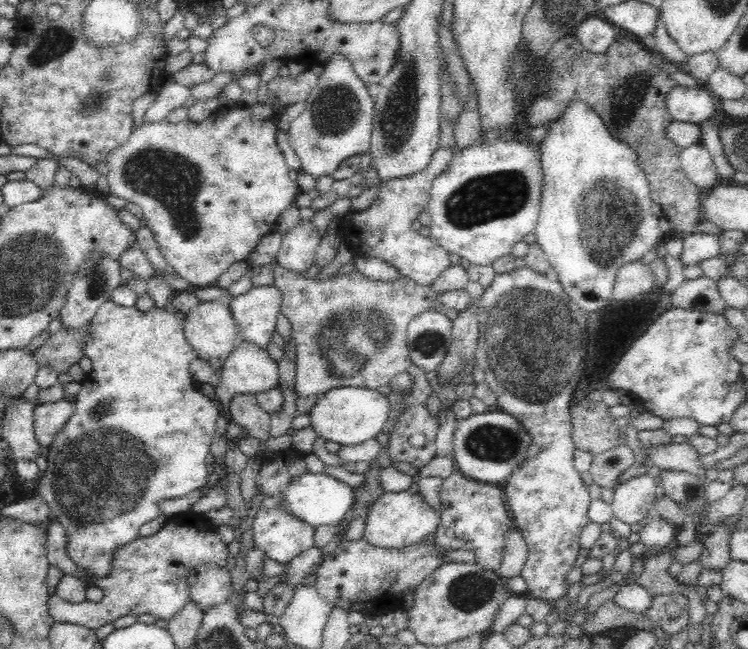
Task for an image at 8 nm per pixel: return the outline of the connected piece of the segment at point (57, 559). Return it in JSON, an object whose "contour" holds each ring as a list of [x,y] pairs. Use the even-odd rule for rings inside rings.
{"contour":[[[52,519],[47,530],[47,557],[50,565],[60,567],[62,574],[83,578],[83,572],[66,554],[67,539],[64,528],[57,519]]]}

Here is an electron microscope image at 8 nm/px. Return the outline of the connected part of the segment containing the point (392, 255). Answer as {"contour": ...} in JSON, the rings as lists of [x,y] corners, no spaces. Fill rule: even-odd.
{"contour":[[[439,147],[424,170],[376,186],[366,210],[350,210],[344,218],[339,218],[343,225],[344,242],[355,254],[381,258],[418,284],[432,284],[450,266],[449,253],[430,237],[419,235],[411,224],[427,207],[434,178],[448,168],[453,156],[450,149]]]}

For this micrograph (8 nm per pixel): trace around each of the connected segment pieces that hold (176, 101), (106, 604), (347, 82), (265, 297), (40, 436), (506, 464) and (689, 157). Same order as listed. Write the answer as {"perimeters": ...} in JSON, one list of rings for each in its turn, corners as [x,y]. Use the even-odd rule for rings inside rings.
{"perimeters":[[[[169,78],[157,88],[156,100],[146,110],[144,120],[156,122],[166,119],[167,114],[173,108],[188,102],[190,95],[191,89],[189,87],[181,85],[178,81]]],[[[184,517],[169,518],[151,536],[139,536],[118,548],[108,576],[92,578],[92,586],[103,590],[100,602],[69,603],[52,593],[46,602],[48,613],[56,622],[80,624],[94,631],[126,615],[152,614],[156,619],[168,621],[189,601],[187,576],[190,570],[202,563],[225,566],[228,551],[216,528],[204,530],[186,522]]],[[[340,53],[333,54],[323,64],[324,71],[318,77],[317,85],[304,101],[303,112],[290,123],[289,144],[300,159],[304,172],[314,178],[331,175],[346,158],[363,155],[369,150],[373,129],[374,98],[368,93],[368,86],[356,75],[352,63]]],[[[253,286],[244,294],[232,296],[228,305],[240,332],[239,339],[266,349],[272,334],[278,330],[277,318],[281,313],[281,302],[281,292],[275,286]]],[[[68,397],[57,402],[46,402],[35,406],[34,431],[36,440],[48,448],[58,432],[74,415],[74,406]]],[[[484,412],[484,414],[472,413],[464,420],[457,420],[454,430],[453,459],[456,470],[466,477],[476,480],[478,483],[495,485],[507,481],[510,473],[523,461],[530,444],[530,433],[518,424],[510,414],[504,412]]],[[[702,144],[682,149],[680,164],[687,177],[704,192],[720,183],[713,158]]]]}

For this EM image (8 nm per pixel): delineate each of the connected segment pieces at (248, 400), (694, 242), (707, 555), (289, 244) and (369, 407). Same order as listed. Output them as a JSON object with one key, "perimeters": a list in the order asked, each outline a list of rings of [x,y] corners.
{"perimeters":[[[[236,394],[230,402],[230,414],[233,420],[248,431],[248,435],[259,441],[268,440],[271,416],[264,413],[252,394]]],[[[687,233],[682,235],[683,249],[679,256],[683,266],[696,266],[719,253],[720,236],[708,233]]],[[[720,520],[716,523],[714,532],[708,534],[708,537],[702,541],[704,550],[699,560],[703,568],[723,571],[728,566],[728,562],[731,561],[729,538],[728,526]]],[[[300,220],[299,224],[282,238],[276,264],[294,272],[306,271],[314,263],[323,236],[318,233],[311,220]]],[[[339,387],[319,396],[310,410],[310,427],[324,440],[342,446],[357,445],[382,433],[390,414],[390,405],[378,390],[357,387]]]]}

